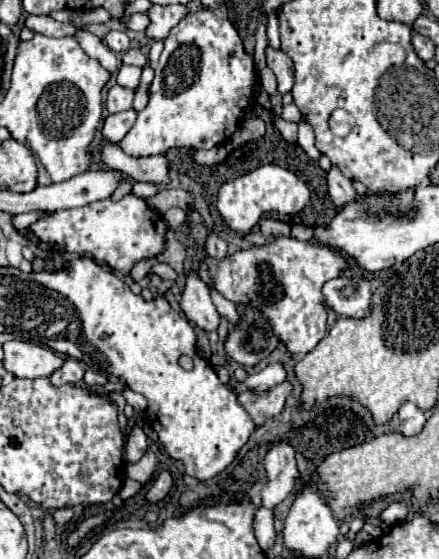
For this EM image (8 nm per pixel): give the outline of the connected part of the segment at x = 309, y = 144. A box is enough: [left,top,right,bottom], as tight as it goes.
[299,120,321,160]

